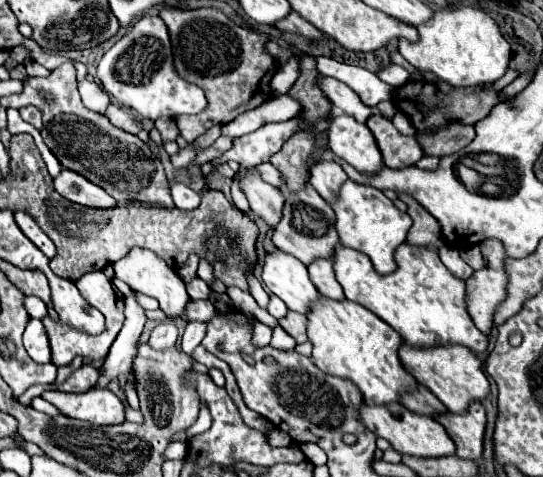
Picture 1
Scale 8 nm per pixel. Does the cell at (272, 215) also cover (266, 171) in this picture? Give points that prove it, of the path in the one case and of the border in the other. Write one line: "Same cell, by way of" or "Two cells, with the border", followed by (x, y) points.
Two cells, with the border (253, 168), (253, 170), (255, 170), (255, 172), (257, 172), (257, 174), (266, 183), (269, 183), (270, 185), (273, 185), (277, 188), (282, 188)

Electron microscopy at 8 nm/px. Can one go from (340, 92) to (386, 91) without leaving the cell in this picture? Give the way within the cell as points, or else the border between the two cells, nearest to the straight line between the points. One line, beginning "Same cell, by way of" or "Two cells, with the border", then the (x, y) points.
Two cells, with the border (319, 74), (335, 77), (342, 81), (342, 83), (346, 83), (346, 85), (349, 85), (358, 93), (360, 99), (366, 105), (374, 109)

